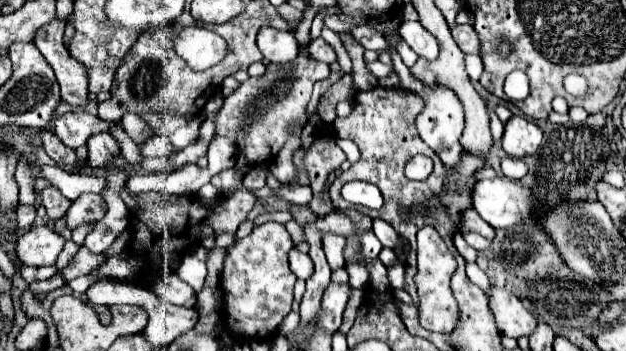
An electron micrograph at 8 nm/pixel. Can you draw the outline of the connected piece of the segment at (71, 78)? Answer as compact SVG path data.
M53 20L35 34L35 46L55 70L61 86L61 98L71 108L85 108L89 98L87 90L87 68L69 56L64 43L66 20Z

